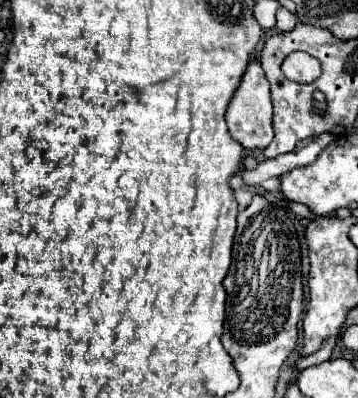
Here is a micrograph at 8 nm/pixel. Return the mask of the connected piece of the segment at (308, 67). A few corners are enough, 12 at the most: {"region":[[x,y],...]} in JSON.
{"region":[[307,53],[283,61],[283,75],[311,83],[321,75],[321,61]]}

